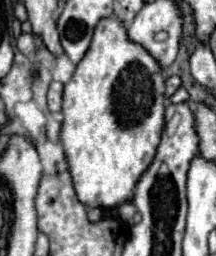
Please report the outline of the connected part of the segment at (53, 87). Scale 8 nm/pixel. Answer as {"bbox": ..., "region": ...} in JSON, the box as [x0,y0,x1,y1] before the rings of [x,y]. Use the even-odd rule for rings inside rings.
{"bbox":[48,81,64,113],"region":[[[52,81],[50,83],[50,89],[48,89],[48,109],[52,113],[62,109],[62,87],[64,85],[60,81]]]}

